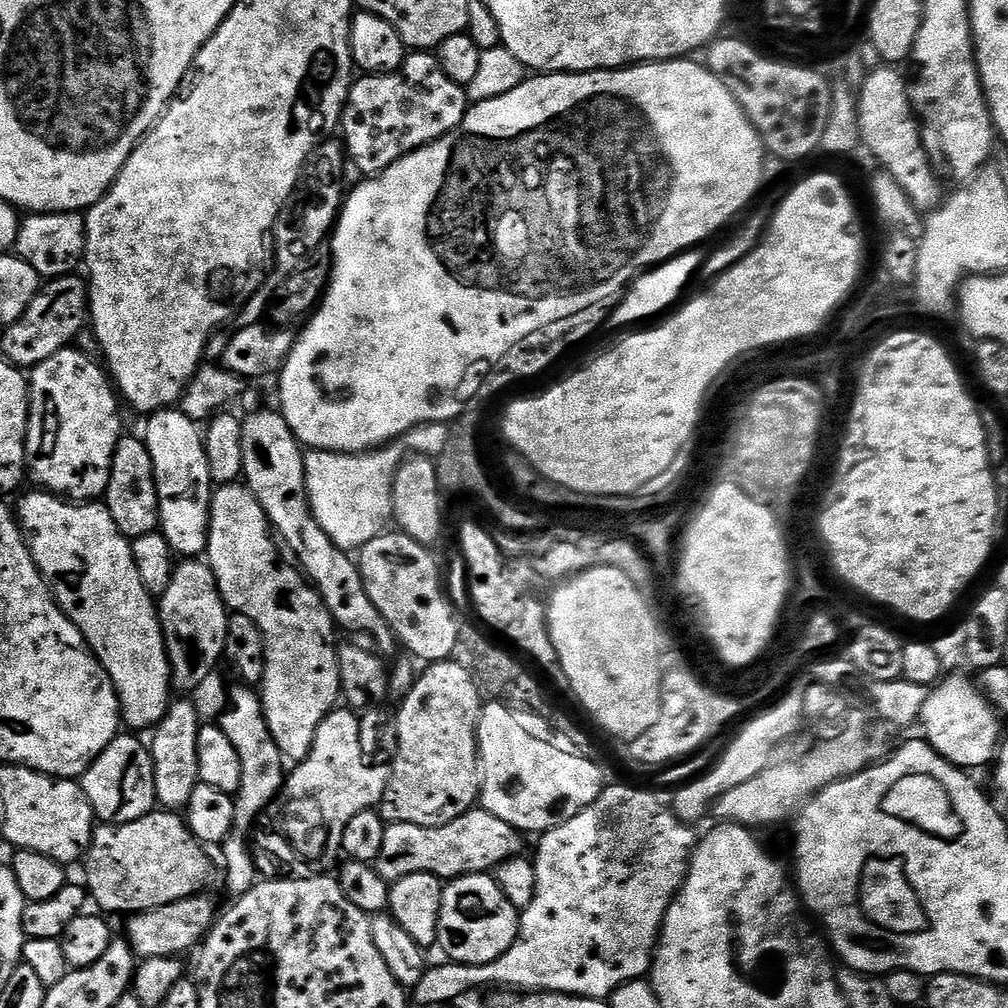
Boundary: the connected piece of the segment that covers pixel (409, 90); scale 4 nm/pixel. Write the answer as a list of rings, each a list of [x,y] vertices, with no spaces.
[[[416,50],[405,55],[394,72],[361,75],[348,91],[338,128],[344,131],[342,144],[351,167],[353,164],[364,172],[360,174],[371,178],[407,152],[431,144],[457,128],[469,107],[465,85],[450,82],[431,51]]]

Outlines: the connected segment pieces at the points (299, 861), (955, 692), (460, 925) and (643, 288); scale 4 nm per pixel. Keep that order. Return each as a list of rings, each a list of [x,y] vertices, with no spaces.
[[[340,706],[329,712],[328,717],[318,726],[310,754],[293,767],[296,768],[293,772],[291,769],[287,773],[279,794],[260,813],[260,833],[257,834],[256,840],[254,836],[254,859],[261,873],[272,874],[277,868],[280,871],[277,873],[287,873],[289,877],[321,875],[332,863],[337,863],[336,855],[341,855],[340,843],[346,822],[354,818],[354,814],[375,809],[383,801],[384,789],[388,786],[389,769],[371,768],[367,764],[369,761],[359,742],[359,722],[360,716],[347,707]]]
[[[947,676],[929,691],[926,706],[922,706],[918,724],[924,727],[923,739],[942,759],[950,761],[956,768],[973,770],[984,768],[987,764],[989,767],[998,755],[998,745],[1002,740],[1001,717],[980,691],[975,679]]]
[[[491,875],[457,876],[444,884],[436,944],[448,955],[445,957],[449,961],[457,964],[494,962],[510,950],[519,929],[520,912]]]
[[[681,254],[655,265],[632,281],[630,287],[619,297],[612,321],[607,324],[608,332],[625,330],[643,330],[654,328],[657,324],[669,320],[678,314],[692,301],[694,289],[691,288],[692,279],[701,275],[705,257],[692,256],[696,254]]]

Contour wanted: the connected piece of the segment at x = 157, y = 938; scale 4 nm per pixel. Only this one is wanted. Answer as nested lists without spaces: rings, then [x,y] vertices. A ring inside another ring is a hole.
[[[208,894],[194,895],[170,902],[161,908],[149,912],[138,912],[127,917],[128,933],[126,939],[132,945],[132,952],[141,961],[150,958],[166,958],[167,956],[183,957],[183,952],[188,952],[197,947],[212,929],[218,915],[218,908],[212,905]]]

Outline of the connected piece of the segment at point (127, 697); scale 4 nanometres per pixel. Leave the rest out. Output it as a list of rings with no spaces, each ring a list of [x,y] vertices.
[[[31,490],[21,498],[17,504],[14,504],[14,515],[17,524],[20,525],[20,533],[24,536],[24,545],[30,550],[32,561],[38,566],[38,570],[43,574],[44,580],[48,583],[48,590],[52,593],[52,599],[55,600],[62,611],[68,615],[70,622],[74,622],[74,626],[78,626],[78,630],[83,634],[84,640],[88,647],[92,649],[93,656],[99,660],[105,672],[108,673],[110,682],[116,691],[116,697],[120,703],[120,715],[123,723],[128,724],[129,729],[140,730],[136,728],[149,729],[155,726],[163,718],[168,710],[170,703],[170,695],[173,691],[172,687],[172,668],[168,664],[168,651],[164,645],[164,631],[160,625],[160,614],[158,611],[157,601],[154,599],[153,593],[148,591],[148,587],[142,582],[142,578],[138,574],[138,566],[134,566],[134,554],[129,537],[124,536],[114,522],[114,518],[110,518],[110,510],[107,503],[104,502],[69,502],[61,497],[54,496],[50,492],[43,490]]]

